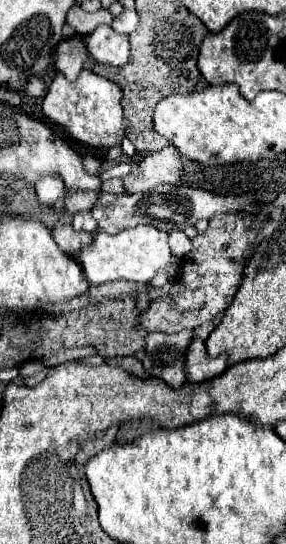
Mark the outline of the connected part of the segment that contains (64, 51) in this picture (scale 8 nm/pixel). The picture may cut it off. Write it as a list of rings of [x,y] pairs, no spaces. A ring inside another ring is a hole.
[[[68,38],[58,44],[54,64],[60,74],[64,74],[68,80],[74,80],[78,78],[86,58],[88,58],[88,52],[86,52],[84,42],[80,38]]]

